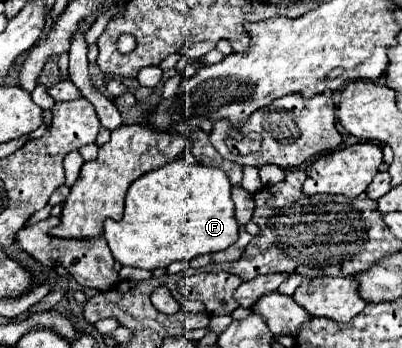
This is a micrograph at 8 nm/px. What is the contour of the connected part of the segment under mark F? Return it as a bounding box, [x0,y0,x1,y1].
[105,161,239,269]

